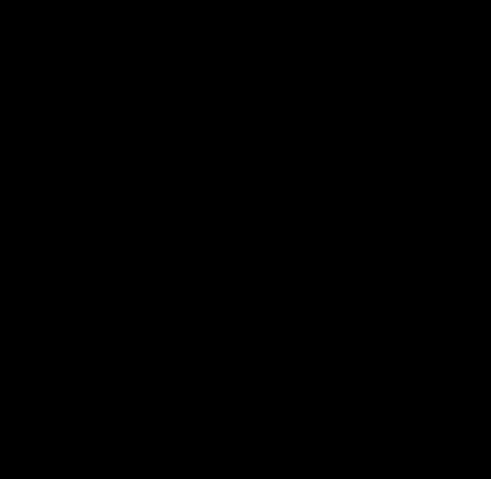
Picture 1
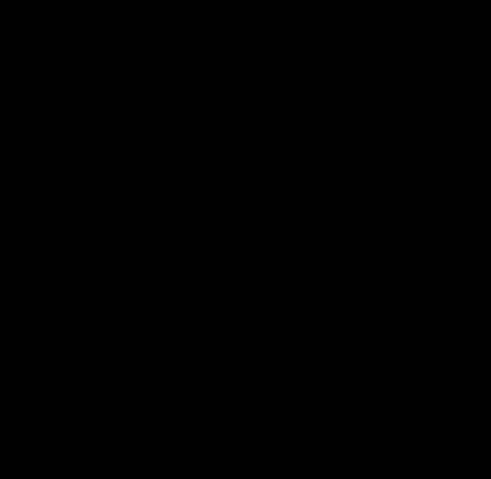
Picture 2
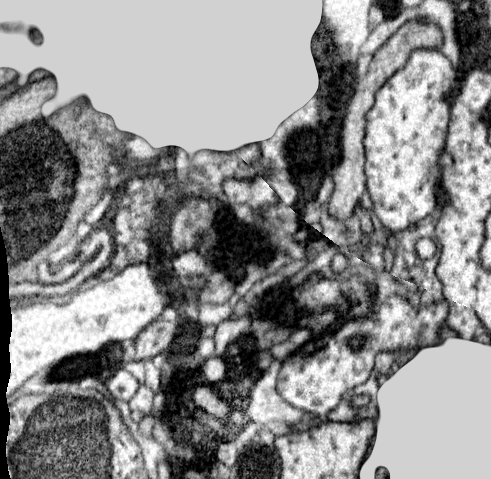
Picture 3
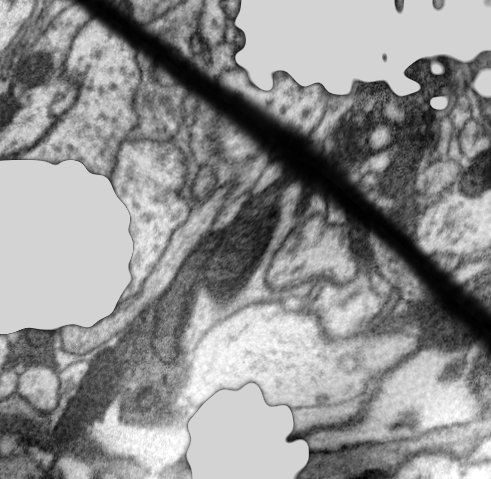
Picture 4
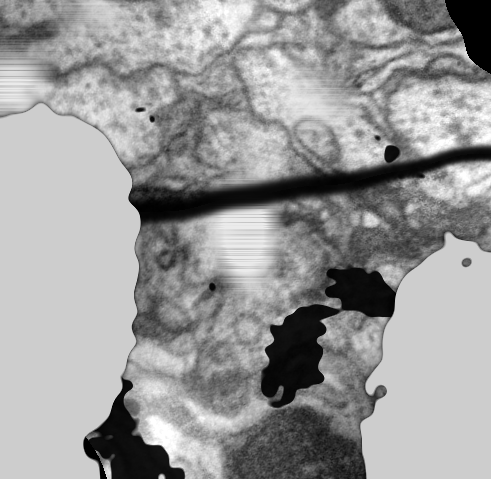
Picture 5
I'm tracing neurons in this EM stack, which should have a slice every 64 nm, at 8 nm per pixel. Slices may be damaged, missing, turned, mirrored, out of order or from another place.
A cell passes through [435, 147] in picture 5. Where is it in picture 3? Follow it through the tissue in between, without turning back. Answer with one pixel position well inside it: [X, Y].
[320, 463]

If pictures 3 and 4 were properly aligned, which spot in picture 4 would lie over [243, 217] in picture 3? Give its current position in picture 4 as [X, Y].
[348, 225]

